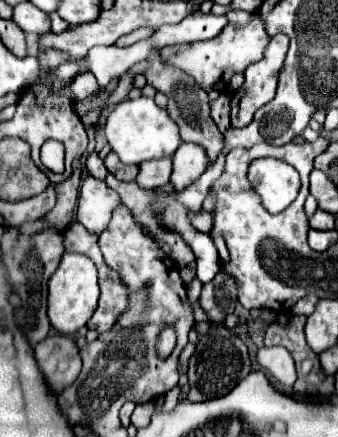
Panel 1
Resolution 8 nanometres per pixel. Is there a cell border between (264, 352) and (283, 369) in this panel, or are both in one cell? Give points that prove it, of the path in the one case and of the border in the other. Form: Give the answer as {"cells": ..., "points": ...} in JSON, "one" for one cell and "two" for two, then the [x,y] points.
{"cells":"one","points":[[272,364]]}

